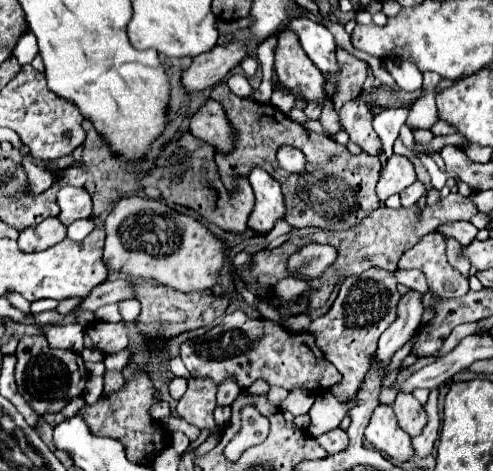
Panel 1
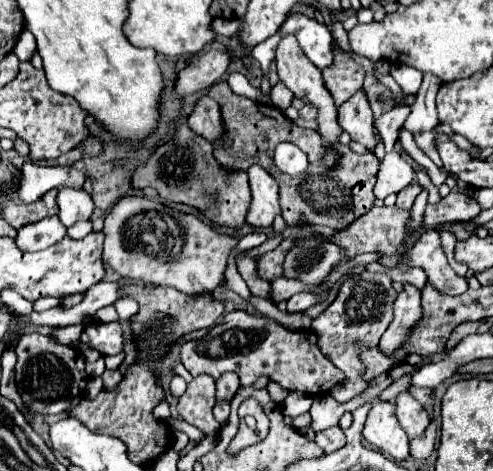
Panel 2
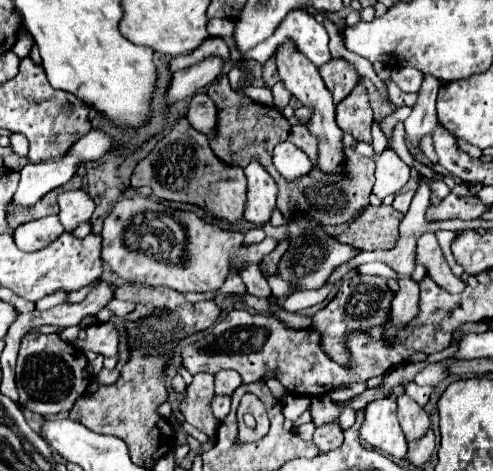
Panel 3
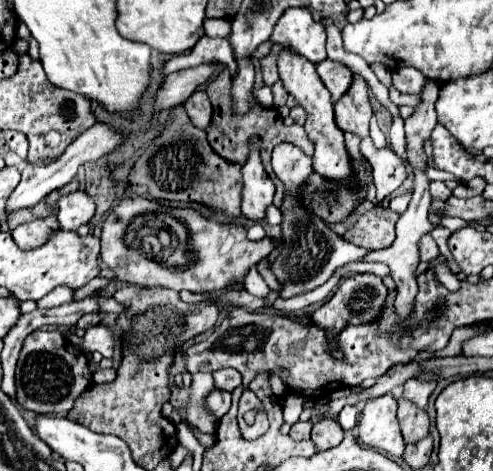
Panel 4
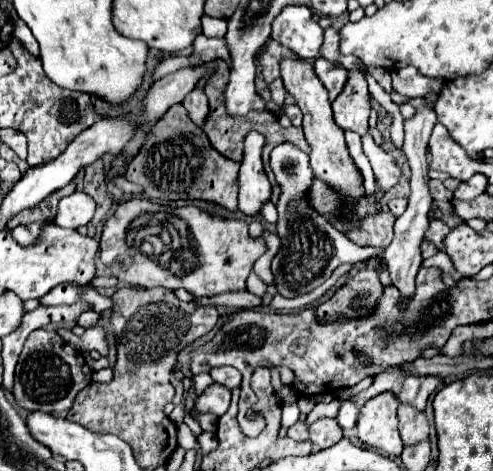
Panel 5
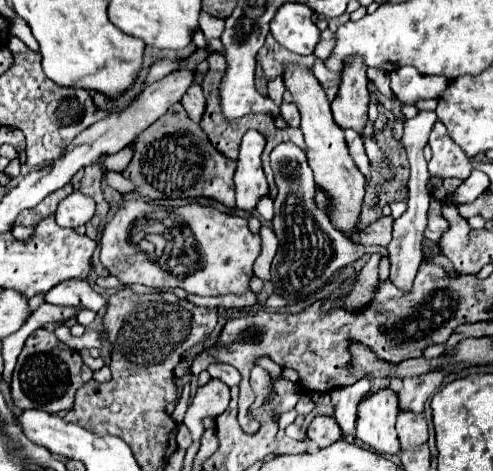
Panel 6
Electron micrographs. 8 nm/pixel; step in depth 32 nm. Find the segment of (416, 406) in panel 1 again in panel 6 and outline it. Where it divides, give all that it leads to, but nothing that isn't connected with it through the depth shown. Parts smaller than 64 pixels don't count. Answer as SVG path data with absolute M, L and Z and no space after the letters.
M412 412L398 414L396 432L400 440L400 450L414 450L428 440L428 424L424 416L414 416Z

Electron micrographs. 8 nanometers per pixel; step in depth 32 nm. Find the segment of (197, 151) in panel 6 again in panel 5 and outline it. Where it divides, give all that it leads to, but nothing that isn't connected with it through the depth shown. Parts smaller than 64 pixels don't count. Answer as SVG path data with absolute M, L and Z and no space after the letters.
M174 104L146 134L144 144L140 146L138 154L132 158L126 170L126 178L138 186L142 186L144 196L150 200L208 200L222 204L228 210L236 210L236 168L238 162L228 160L226 156L220 156L208 142L208 136L202 132L200 126L196 126L182 104Z

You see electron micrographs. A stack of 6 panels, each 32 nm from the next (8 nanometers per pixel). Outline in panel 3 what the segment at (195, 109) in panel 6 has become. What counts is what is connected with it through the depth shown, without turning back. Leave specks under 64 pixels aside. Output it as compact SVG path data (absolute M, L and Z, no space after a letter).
M198 92L190 100L186 116L188 116L190 124L196 130L200 130L204 134L210 134L212 128L214 128L214 124L216 124L216 106L212 104L212 100L204 92Z

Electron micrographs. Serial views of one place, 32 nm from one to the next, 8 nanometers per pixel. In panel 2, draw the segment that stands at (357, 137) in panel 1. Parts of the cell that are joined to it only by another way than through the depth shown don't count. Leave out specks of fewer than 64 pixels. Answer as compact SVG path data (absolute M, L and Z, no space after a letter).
M360 88L352 98L348 98L338 108L338 124L344 132L348 132L352 136L354 142L368 146L370 150L374 148L374 144L376 144L374 132L372 132L374 116L372 116L372 108L368 104L364 88Z

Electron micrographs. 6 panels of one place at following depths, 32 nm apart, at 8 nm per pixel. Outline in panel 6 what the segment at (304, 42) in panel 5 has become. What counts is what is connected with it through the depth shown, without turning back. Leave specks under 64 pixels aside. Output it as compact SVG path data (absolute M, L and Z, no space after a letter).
M282 4L270 22L270 32L278 44L296 54L312 54L320 30L312 22L312 10L306 4Z

